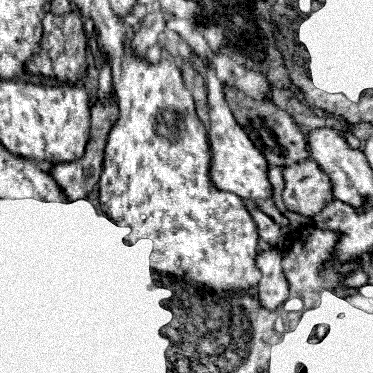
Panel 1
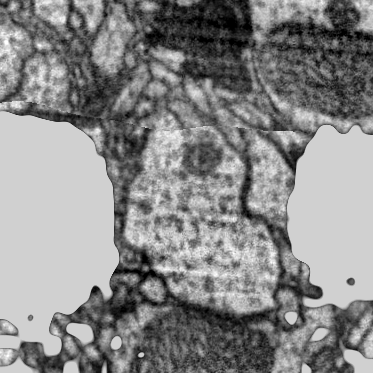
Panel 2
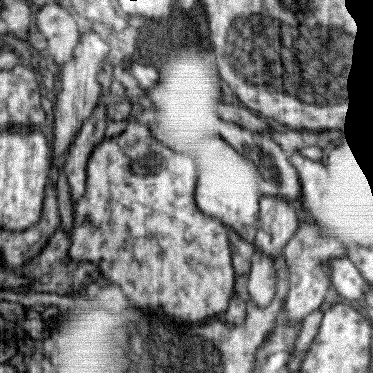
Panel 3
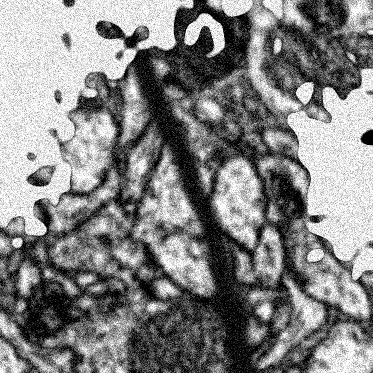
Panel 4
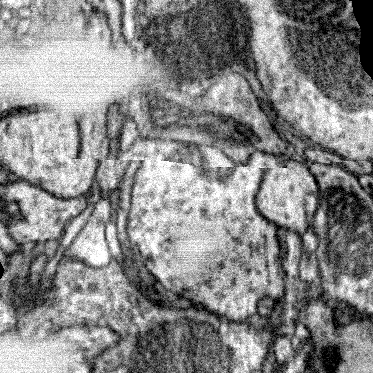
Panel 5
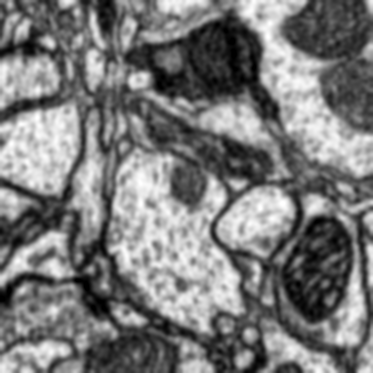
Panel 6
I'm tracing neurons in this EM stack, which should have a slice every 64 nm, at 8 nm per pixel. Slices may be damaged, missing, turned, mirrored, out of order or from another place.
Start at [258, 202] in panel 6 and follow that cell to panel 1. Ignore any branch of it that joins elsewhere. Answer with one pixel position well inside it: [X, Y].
[238, 168]

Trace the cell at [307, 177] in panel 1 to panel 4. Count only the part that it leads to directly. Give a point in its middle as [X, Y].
[271, 256]

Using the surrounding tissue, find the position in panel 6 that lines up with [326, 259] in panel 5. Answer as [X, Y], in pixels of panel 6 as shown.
[289, 286]

